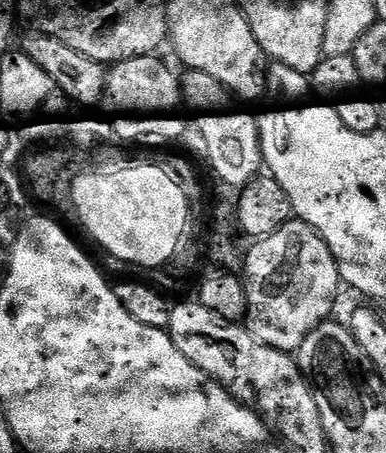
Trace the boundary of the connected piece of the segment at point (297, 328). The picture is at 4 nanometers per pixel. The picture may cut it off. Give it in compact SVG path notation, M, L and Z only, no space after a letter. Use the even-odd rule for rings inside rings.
M290 221L278 233L265 239L255 240L247 248L242 268L242 280L248 314L246 328L259 343L270 349L294 353L306 341L306 333L313 331L318 325L329 322L333 318L332 310L336 307L336 294L342 288L340 270L336 258L330 253L326 241L313 227L299 221Z

